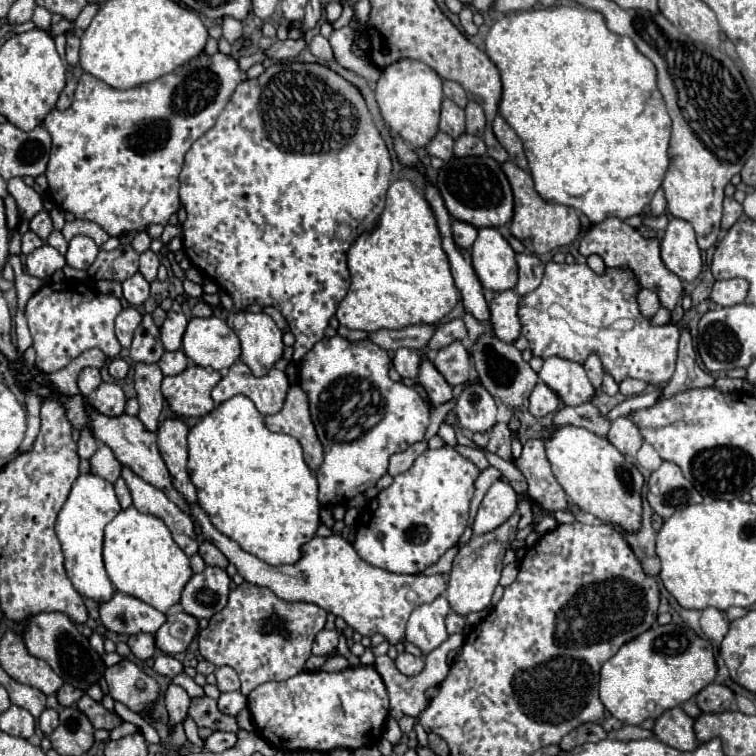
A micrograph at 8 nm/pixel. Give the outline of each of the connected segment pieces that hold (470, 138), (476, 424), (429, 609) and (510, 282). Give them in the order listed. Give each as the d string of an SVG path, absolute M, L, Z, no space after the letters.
M464 133L464 135L460 135L460 137L456 139L456 147L454 147L454 155L456 155L456 157L484 155L484 153L486 153L486 145L484 145L482 137Z
M466 385L456 401L454 415L458 423L470 431L488 431L496 423L494 397L480 385Z
M444 595L436 597L432 603L416 607L406 625L406 641L414 643L418 649L422 649L424 655L428 655L448 639L444 627L444 619L448 613L450 605Z
M496 227L478 229L478 239L472 245L472 265L484 289L500 293L516 287L516 253Z

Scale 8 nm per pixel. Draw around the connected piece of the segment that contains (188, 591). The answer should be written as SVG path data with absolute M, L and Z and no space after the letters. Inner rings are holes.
M206 567L202 573L192 575L182 591L180 605L196 619L210 619L222 611L228 601L230 577L220 567Z

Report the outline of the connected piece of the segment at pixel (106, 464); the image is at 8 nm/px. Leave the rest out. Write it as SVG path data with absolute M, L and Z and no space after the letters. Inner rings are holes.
M100 443L98 451L90 457L90 471L110 483L116 483L116 479L120 477L120 461L114 457L112 449L104 443Z

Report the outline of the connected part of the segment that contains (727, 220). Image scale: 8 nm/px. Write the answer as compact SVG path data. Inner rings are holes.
M724 199L724 215L722 215L722 229L728 231L742 215L742 205L736 199Z

